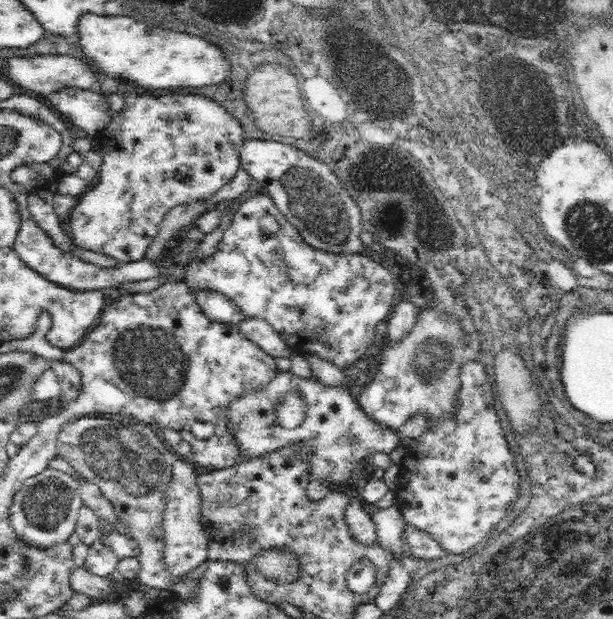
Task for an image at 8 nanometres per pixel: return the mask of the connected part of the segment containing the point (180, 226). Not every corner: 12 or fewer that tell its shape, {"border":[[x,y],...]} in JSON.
{"border":[[221,196],[171,209],[159,224],[146,258],[158,262],[167,243],[213,208]]}

